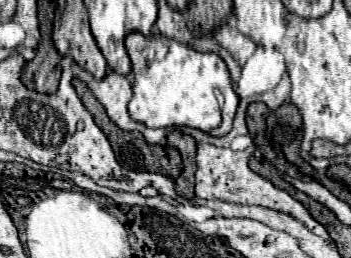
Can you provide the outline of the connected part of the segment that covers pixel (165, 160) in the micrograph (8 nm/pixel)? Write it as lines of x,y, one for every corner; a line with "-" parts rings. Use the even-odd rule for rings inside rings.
75,79
75,81
73,81
73,85
75,85
77,95
81,97
83,105
85,105
85,107
89,109
89,113
93,115
95,123
101,127
101,131
103,131
103,133
107,135
107,139
111,141
113,151
115,151
115,157
117,157
117,161
119,161
119,165
121,165
121,167
131,169
131,171
160,171
162,173
167,173
167,171
170,172
170,169
172,169
170,167
173,167
174,173
171,173
171,177
175,179
175,177
179,175
182,170
182,159
177,149
167,147
167,145
149,145
141,133
137,133
137,131
123,131
123,129
119,129
119,127
117,127
117,125
115,125
115,123
109,119
109,115
105,113
105,107
103,107
103,105
101,105
101,103
99,103
95,97
93,97
91,89
89,89
89,87
87,87
83,81
-
165,151
167,151
167,155
165,155

